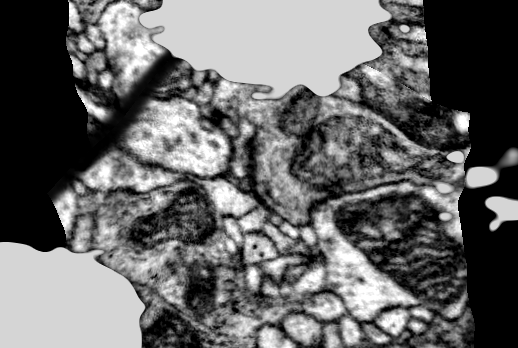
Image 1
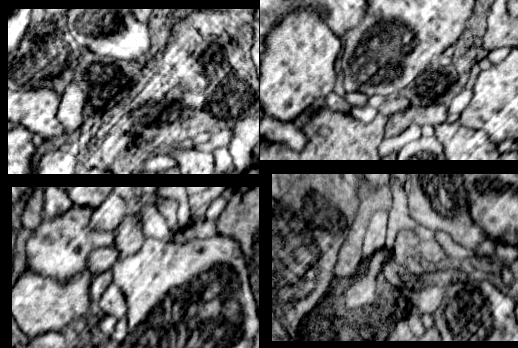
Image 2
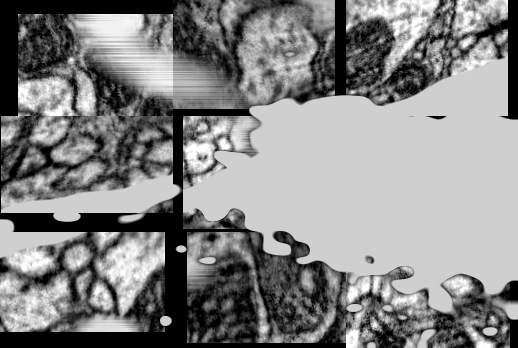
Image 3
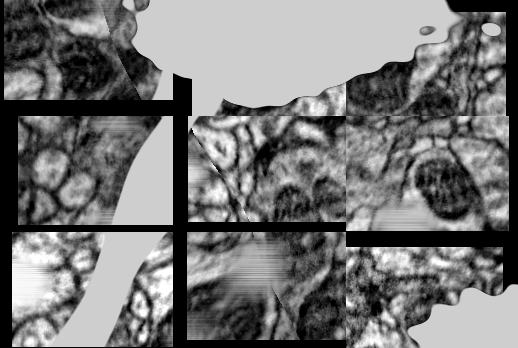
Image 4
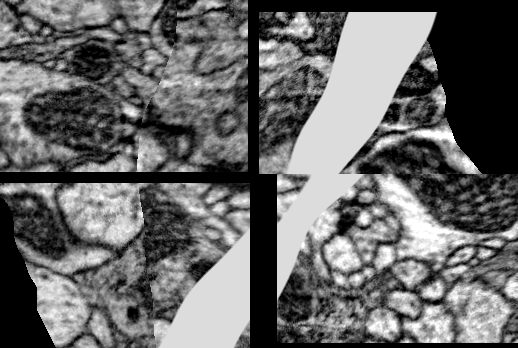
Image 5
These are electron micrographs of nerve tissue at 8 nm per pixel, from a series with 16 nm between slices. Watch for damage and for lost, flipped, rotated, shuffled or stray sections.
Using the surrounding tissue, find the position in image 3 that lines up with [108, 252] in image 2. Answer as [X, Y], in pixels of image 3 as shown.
[85, 248]

